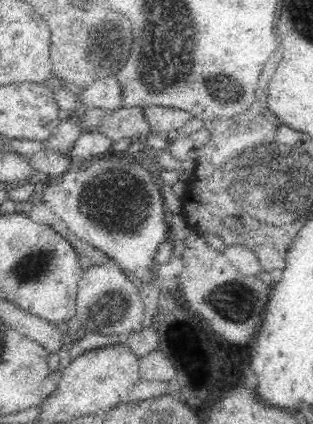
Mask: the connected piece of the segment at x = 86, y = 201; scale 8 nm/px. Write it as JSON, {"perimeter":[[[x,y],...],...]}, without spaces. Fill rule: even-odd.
{"perimeter":[[[109,150],[101,157],[87,161],[84,169],[69,170],[66,174],[48,181],[43,189],[42,202],[50,208],[59,219],[68,225],[74,240],[86,241],[98,251],[104,253],[109,262],[118,265],[136,285],[151,282],[149,272],[152,267],[152,257],[158,249],[160,241],[170,239],[170,230],[165,221],[166,206],[159,186],[155,179],[142,165],[141,161],[133,163],[128,155]]]}

